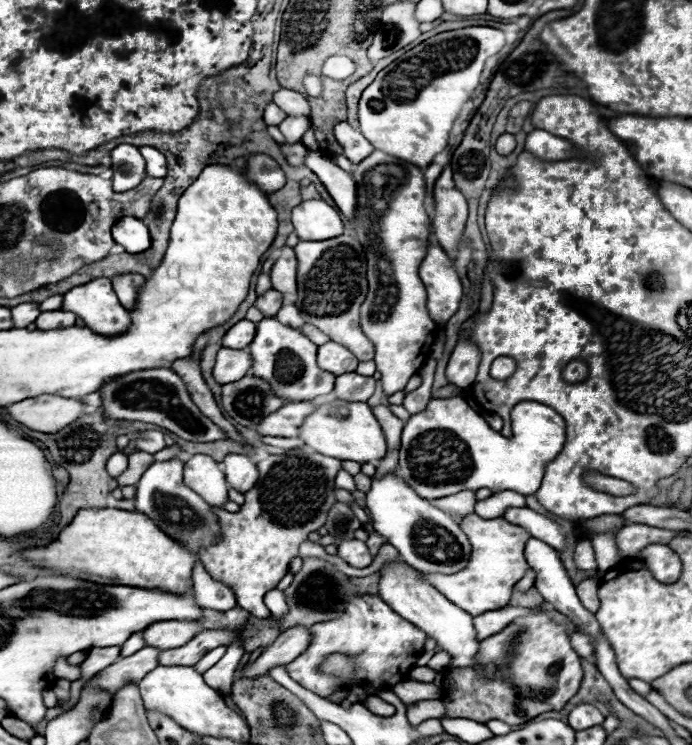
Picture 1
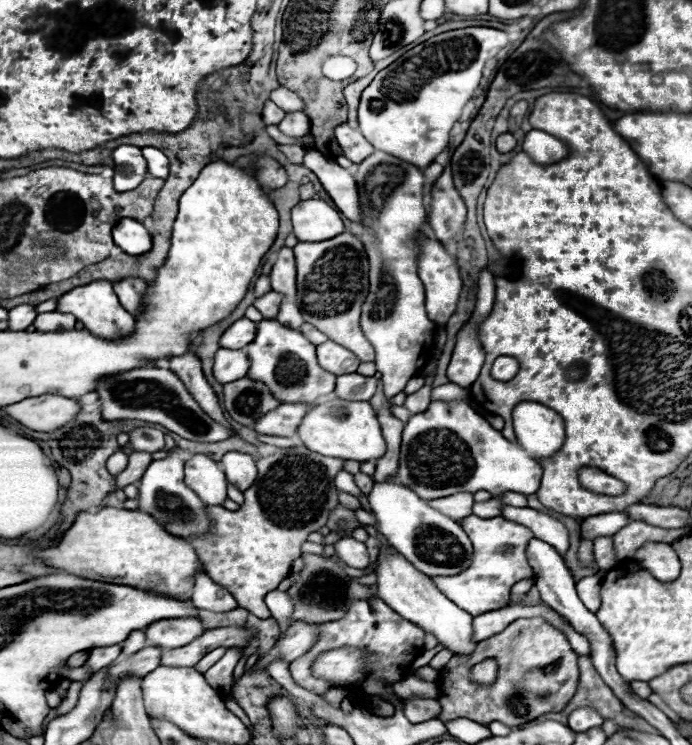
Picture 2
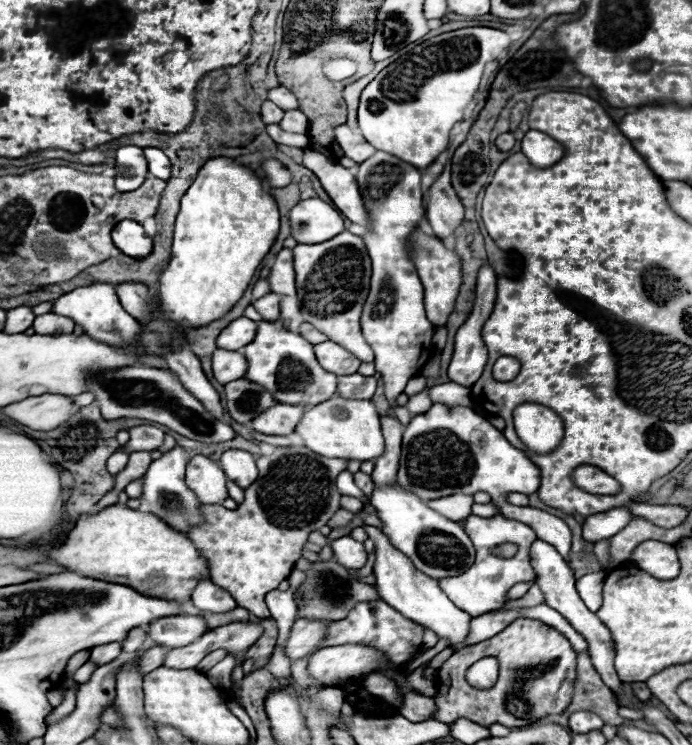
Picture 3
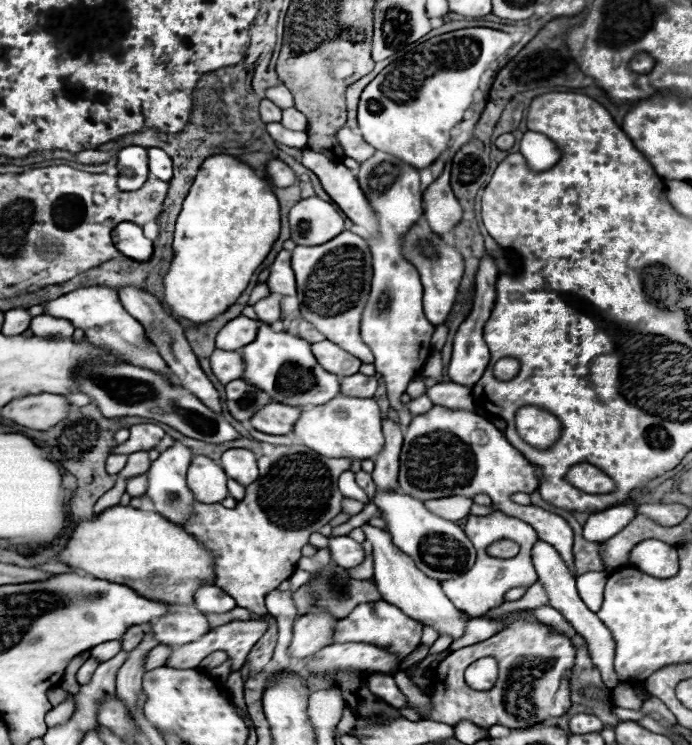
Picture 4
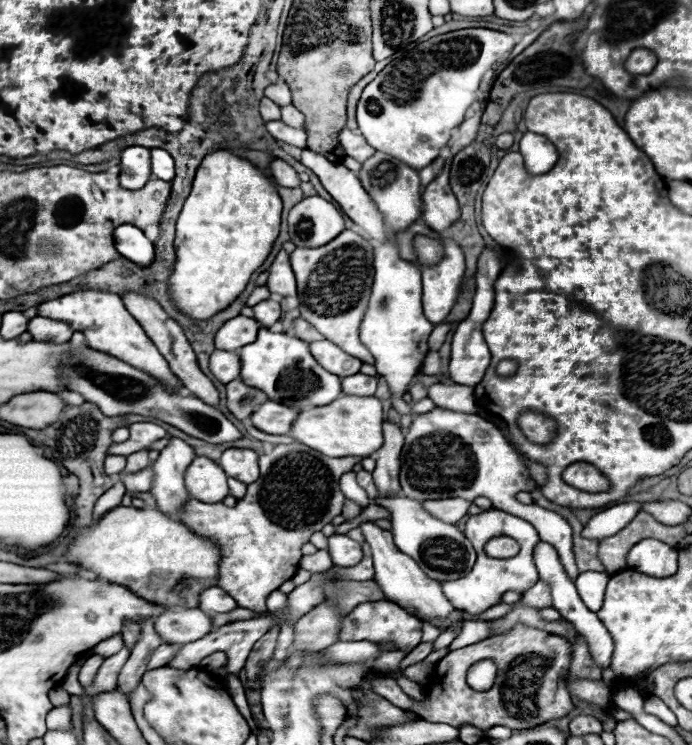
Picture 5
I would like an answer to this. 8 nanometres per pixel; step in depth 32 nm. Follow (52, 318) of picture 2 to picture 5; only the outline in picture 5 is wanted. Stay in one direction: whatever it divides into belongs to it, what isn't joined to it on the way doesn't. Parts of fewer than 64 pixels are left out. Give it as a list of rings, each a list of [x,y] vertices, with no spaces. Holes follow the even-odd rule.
[[[42,316],[32,318],[28,322],[26,332],[30,332],[34,340],[48,340],[50,344],[64,344],[72,336],[68,324],[58,322],[58,320],[50,320],[50,318],[42,318]]]

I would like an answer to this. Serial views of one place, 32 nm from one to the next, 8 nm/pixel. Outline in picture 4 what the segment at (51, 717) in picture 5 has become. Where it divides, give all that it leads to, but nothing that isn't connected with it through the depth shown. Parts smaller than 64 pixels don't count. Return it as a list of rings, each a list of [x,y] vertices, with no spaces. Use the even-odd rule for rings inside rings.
[[[70,694],[66,702],[62,702],[60,706],[54,706],[48,714],[46,714],[46,724],[48,728],[56,728],[56,726],[62,726],[70,720],[70,716],[74,714],[74,696]]]

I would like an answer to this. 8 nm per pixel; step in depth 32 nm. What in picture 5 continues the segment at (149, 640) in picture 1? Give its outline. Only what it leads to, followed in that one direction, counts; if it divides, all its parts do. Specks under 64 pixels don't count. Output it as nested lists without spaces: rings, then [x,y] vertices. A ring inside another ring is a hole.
[[[200,608],[192,610],[166,610],[154,620],[156,632],[168,644],[188,644],[212,632],[212,620]]]

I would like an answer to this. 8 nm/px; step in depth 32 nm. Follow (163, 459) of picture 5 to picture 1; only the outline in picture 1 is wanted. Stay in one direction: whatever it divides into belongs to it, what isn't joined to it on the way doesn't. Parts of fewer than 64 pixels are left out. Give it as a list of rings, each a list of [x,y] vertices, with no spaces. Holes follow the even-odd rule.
[[[180,458],[154,462],[140,478],[142,488],[138,482],[136,510],[156,520],[156,524],[168,536],[172,536],[174,540],[180,540],[182,544],[190,546],[192,552],[196,552],[198,544],[210,544],[218,538],[218,520],[212,514],[212,506],[208,506],[204,500],[198,500],[198,496],[192,494],[192,490],[182,482],[182,468],[184,468],[184,460]],[[176,504],[182,504],[182,506],[176,506]]]

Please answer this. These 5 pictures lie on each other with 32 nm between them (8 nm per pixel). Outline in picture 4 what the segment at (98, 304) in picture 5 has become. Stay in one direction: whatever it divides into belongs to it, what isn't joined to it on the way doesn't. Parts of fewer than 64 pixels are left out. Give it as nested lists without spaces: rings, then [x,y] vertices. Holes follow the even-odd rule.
[[[78,288],[70,294],[64,294],[52,302],[44,304],[44,314],[48,316],[58,316],[64,320],[72,320],[72,324],[80,330],[84,330],[86,338],[92,340],[94,346],[98,348],[106,348],[112,350],[116,356],[128,360],[134,366],[140,368],[150,368],[152,372],[166,372],[166,376],[170,376],[170,380],[174,380],[174,376],[170,374],[170,368],[166,366],[166,362],[162,360],[162,356],[158,354],[158,350],[148,342],[144,328],[140,326],[138,320],[134,320],[122,306],[118,292],[114,292],[112,288]]]

